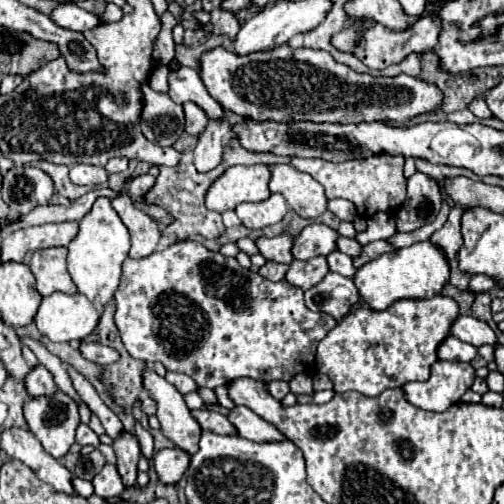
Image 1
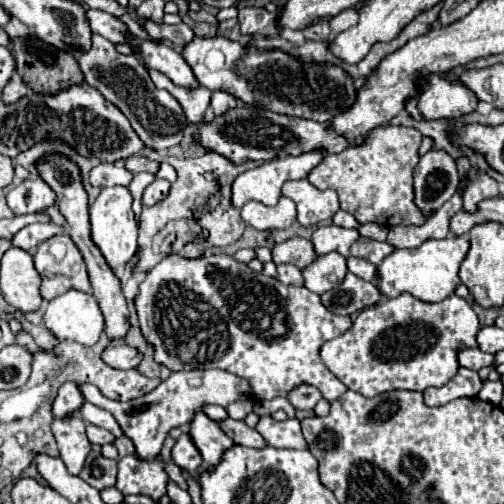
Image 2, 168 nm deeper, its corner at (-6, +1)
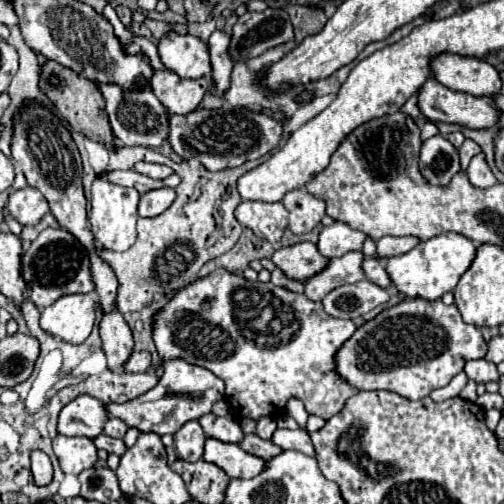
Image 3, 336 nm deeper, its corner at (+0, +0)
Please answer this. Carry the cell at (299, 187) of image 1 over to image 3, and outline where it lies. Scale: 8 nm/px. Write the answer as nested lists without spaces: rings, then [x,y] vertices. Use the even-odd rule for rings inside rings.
[[[305,187],[289,191],[283,205],[289,211],[289,229],[297,235],[309,233],[325,217],[325,201],[307,193]]]

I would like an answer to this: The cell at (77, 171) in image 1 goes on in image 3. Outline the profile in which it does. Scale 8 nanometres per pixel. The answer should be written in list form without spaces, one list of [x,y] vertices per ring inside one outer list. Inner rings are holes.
[[[113,171],[113,173],[107,173],[107,179],[117,183],[117,185],[123,185],[123,187],[133,187],[137,189],[141,195],[151,191],[151,189],[159,189],[163,187],[163,181],[155,181],[155,179],[149,179],[137,171]]]

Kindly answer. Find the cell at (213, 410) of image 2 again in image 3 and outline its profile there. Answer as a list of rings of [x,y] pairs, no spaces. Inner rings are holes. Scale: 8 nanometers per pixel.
[[[207,413],[199,419],[201,427],[205,429],[205,433],[211,437],[211,439],[219,439],[223,443],[241,443],[241,437],[245,437],[243,429],[239,427],[237,419],[233,415],[227,415],[227,417],[217,417],[213,413]]]

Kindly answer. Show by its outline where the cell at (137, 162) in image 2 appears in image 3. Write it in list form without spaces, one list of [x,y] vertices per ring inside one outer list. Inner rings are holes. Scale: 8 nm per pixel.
[[[137,163],[135,171],[147,175],[147,177],[153,177],[153,179],[165,179],[165,177],[175,173],[171,167],[167,167],[167,165],[155,165],[155,163]]]

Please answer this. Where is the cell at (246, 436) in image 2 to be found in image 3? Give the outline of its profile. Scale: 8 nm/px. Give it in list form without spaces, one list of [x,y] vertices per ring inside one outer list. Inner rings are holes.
[[[245,435],[243,443],[239,445],[243,451],[255,455],[255,457],[261,457],[261,459],[269,459],[269,457],[275,457],[277,453],[283,453],[281,447],[273,445],[273,441],[265,441],[265,439],[259,439],[257,435]]]

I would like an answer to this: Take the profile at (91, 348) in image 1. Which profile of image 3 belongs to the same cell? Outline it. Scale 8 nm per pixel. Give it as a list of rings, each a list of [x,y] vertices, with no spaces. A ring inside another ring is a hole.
[[[133,351],[129,361],[125,363],[125,371],[129,373],[145,373],[151,367],[151,353],[149,351]]]

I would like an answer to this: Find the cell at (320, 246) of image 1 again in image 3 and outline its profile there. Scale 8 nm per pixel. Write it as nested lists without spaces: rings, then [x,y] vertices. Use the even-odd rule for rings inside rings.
[[[335,221],[331,227],[323,227],[317,247],[323,257],[343,257],[349,251],[361,251],[367,235],[351,229],[349,225]]]

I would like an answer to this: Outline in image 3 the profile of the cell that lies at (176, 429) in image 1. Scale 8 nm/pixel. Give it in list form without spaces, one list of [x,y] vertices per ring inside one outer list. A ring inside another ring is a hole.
[[[207,439],[203,459],[221,467],[231,479],[257,477],[257,473],[261,473],[261,469],[265,469],[263,459],[245,453],[239,445],[223,443],[217,439]]]

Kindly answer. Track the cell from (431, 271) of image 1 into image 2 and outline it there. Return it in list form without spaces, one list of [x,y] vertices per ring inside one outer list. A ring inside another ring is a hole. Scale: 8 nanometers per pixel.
[[[449,236],[443,240],[427,240],[415,250],[395,250],[377,266],[375,286],[387,298],[395,298],[403,292],[423,300],[423,302],[441,302],[455,292],[461,284],[459,266],[469,250],[467,236]]]

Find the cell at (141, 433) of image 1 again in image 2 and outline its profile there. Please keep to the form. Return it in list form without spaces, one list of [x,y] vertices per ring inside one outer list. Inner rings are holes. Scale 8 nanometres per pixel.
[[[165,462],[165,468],[167,468],[167,476],[169,476],[173,482],[177,482],[181,488],[185,488],[185,490],[187,490],[187,482],[185,482],[185,478],[181,476],[179,466],[177,466],[177,464],[173,464],[173,462]]]

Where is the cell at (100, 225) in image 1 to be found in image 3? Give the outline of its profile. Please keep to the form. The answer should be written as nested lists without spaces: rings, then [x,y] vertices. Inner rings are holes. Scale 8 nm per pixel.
[[[97,177],[93,181],[91,187],[91,215],[89,215],[89,223],[91,223],[91,231],[97,239],[97,243],[101,243],[105,249],[111,251],[127,251],[133,241],[137,239],[137,231],[135,231],[135,223],[137,223],[137,203],[139,203],[139,193],[137,189],[127,189],[121,185],[113,185],[101,177]]]

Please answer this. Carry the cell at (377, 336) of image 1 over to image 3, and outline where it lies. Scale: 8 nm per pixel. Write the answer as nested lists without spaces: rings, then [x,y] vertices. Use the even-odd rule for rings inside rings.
[[[405,299],[399,305],[379,313],[375,319],[363,323],[355,335],[339,349],[335,363],[337,373],[345,377],[353,387],[361,391],[385,389],[399,393],[411,401],[427,397],[431,391],[449,385],[449,381],[463,371],[465,361],[483,359],[487,349],[487,341],[481,335],[481,329],[469,325],[461,319],[455,305],[443,305],[441,301],[425,301],[425,299]]]

